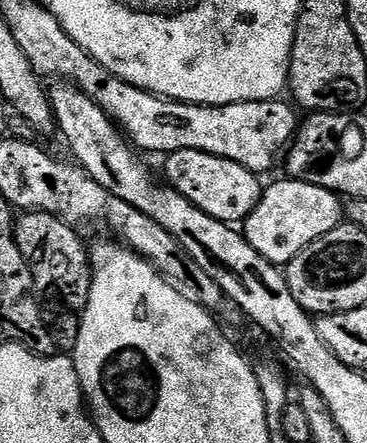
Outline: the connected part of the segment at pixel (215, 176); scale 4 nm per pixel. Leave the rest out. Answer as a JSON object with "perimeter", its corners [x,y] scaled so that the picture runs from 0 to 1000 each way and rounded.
{"perimeter":[[[550,339],[463,343],[450,361],[458,363],[447,370],[447,388],[458,395],[455,413],[463,422],[504,442],[520,460],[540,465],[540,474],[572,483],[572,492],[602,497],[608,506],[651,508],[708,451],[711,400],[670,384],[670,375],[649,375],[649,366],[627,366]]]}

